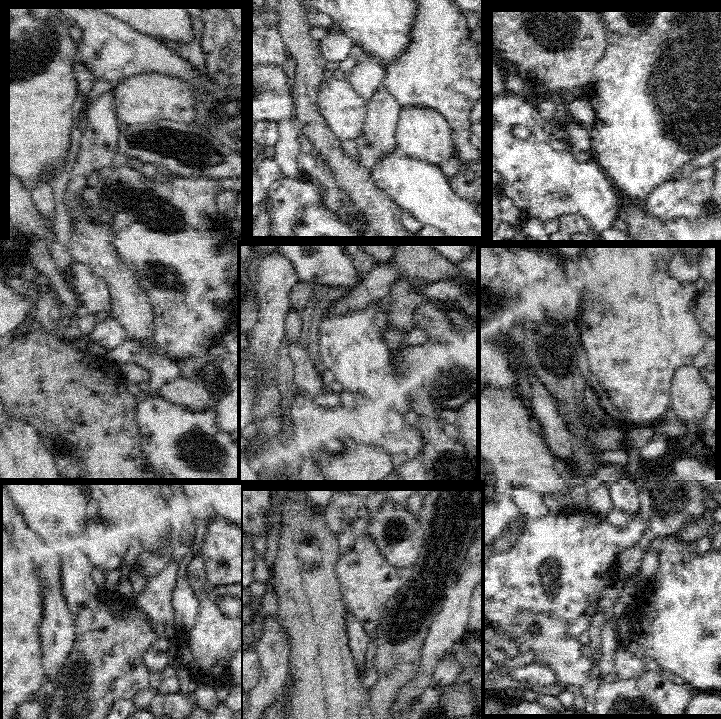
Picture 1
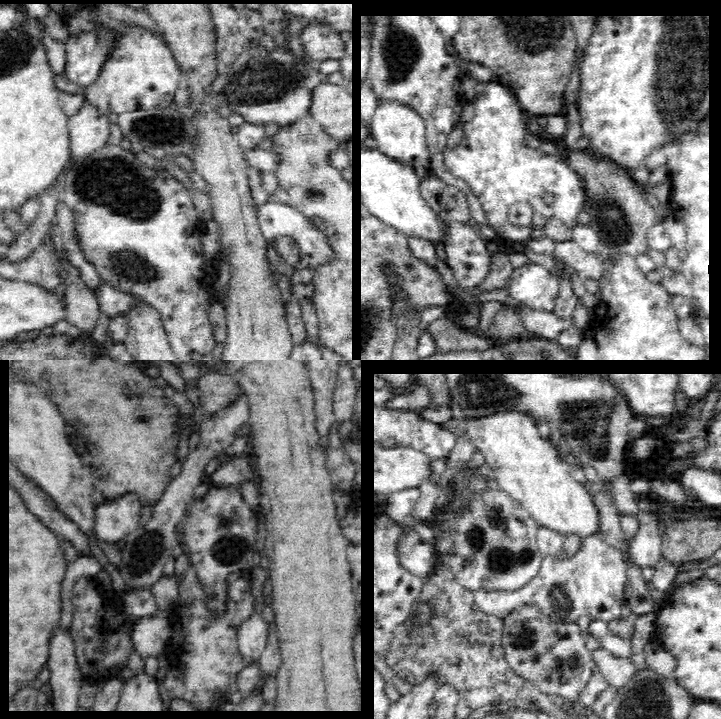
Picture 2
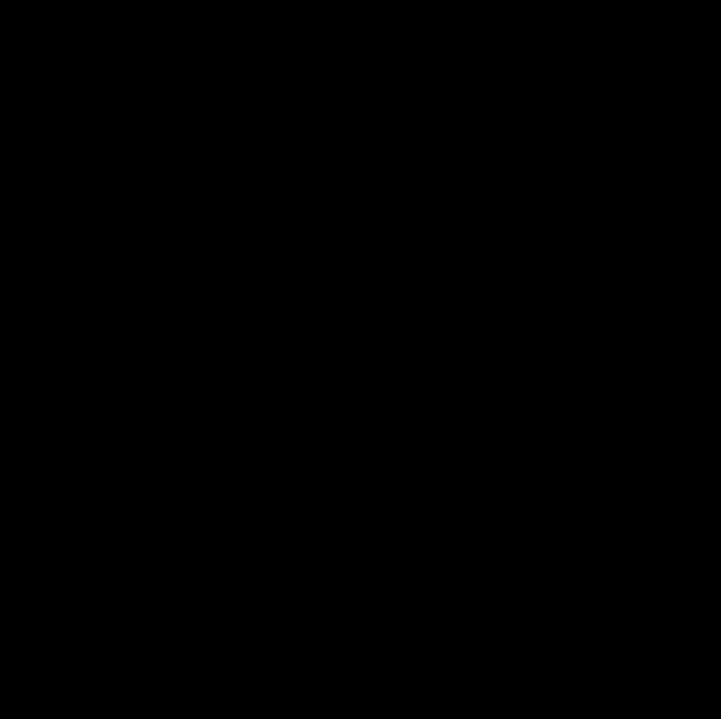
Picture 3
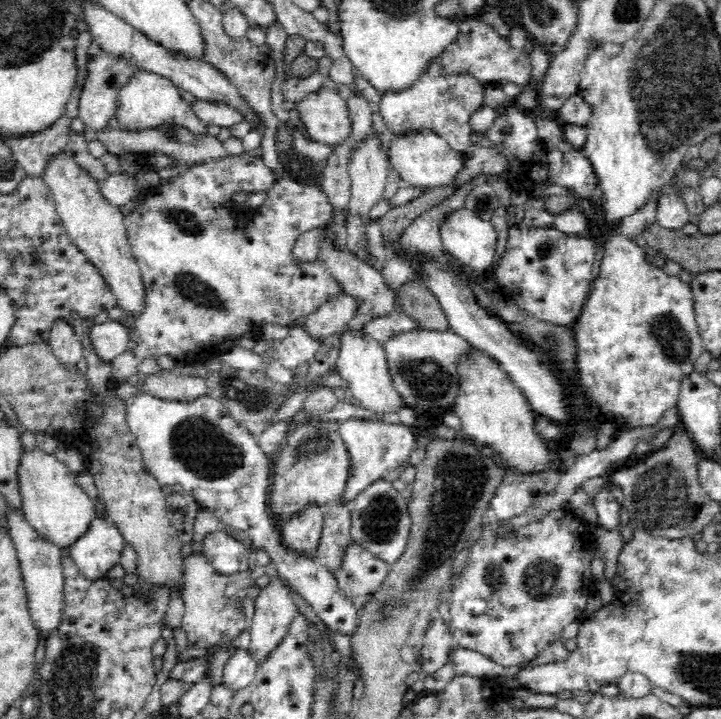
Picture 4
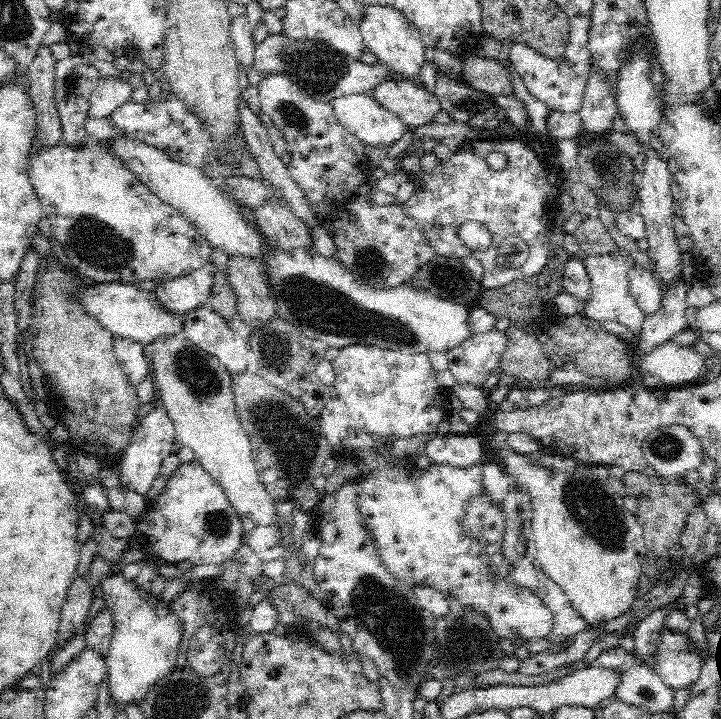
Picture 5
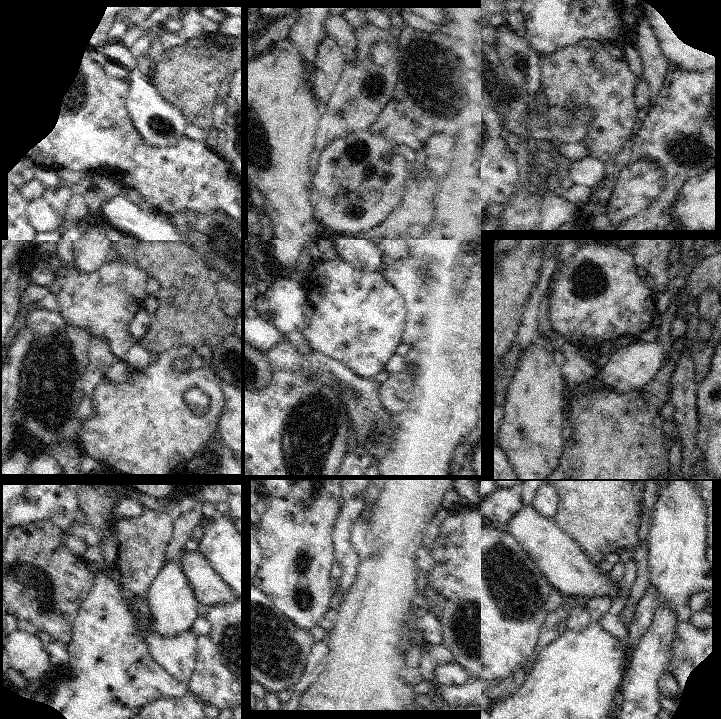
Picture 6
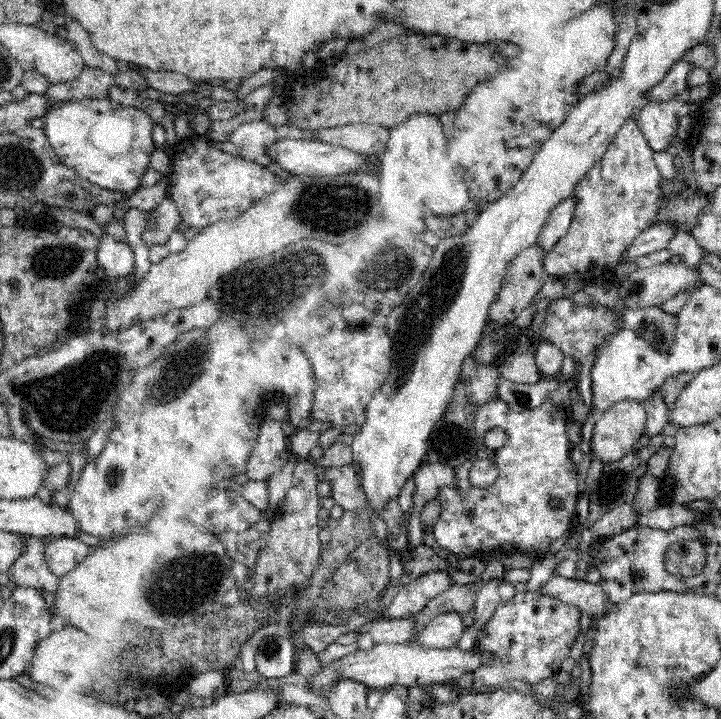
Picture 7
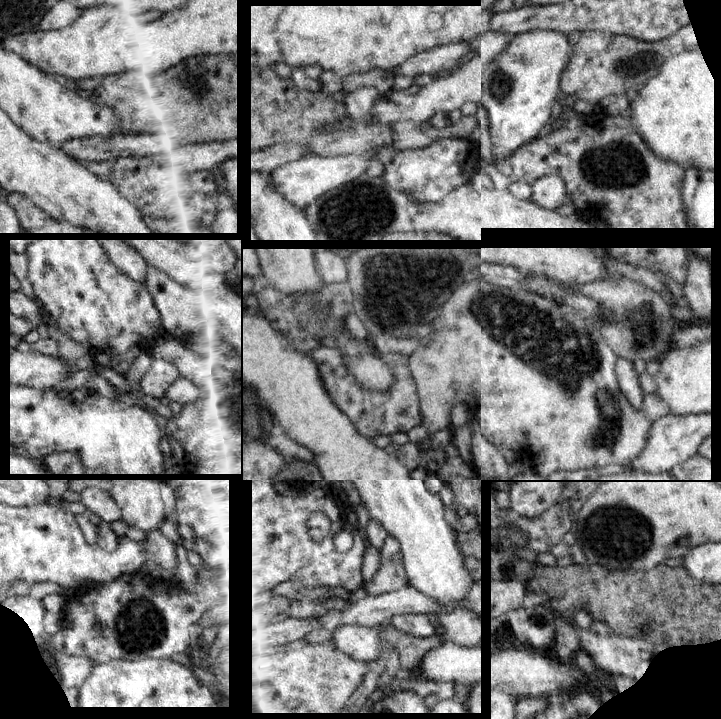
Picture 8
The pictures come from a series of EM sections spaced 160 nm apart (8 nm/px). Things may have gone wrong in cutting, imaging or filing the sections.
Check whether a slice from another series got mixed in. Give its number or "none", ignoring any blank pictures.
none

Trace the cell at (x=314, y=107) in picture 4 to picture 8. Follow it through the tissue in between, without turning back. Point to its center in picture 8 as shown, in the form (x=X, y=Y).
(x=139, y=499)

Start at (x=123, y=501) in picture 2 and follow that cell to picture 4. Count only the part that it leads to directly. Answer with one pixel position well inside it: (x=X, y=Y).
(x=101, y=548)

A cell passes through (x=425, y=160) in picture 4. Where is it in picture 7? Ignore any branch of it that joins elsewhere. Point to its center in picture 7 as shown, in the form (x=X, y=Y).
(x=715, y=390)

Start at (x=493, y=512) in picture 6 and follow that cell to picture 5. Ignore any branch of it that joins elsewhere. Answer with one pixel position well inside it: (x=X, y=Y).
(x=184, y=295)

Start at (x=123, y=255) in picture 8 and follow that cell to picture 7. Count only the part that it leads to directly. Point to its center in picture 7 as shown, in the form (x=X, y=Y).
(x=559, y=219)

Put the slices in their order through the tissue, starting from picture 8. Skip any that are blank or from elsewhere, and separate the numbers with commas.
8, 7, 5, 6, 2, 1, 4

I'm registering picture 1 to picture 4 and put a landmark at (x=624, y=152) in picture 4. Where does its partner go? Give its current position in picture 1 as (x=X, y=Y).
(x=631, y=166)

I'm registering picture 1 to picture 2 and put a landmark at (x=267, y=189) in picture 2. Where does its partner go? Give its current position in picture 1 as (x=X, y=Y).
(x=283, y=183)

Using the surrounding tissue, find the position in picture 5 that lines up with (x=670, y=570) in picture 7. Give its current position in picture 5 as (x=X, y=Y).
(x=559, y=42)

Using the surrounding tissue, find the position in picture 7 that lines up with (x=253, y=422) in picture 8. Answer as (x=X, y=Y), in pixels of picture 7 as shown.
(x=484, y=367)

